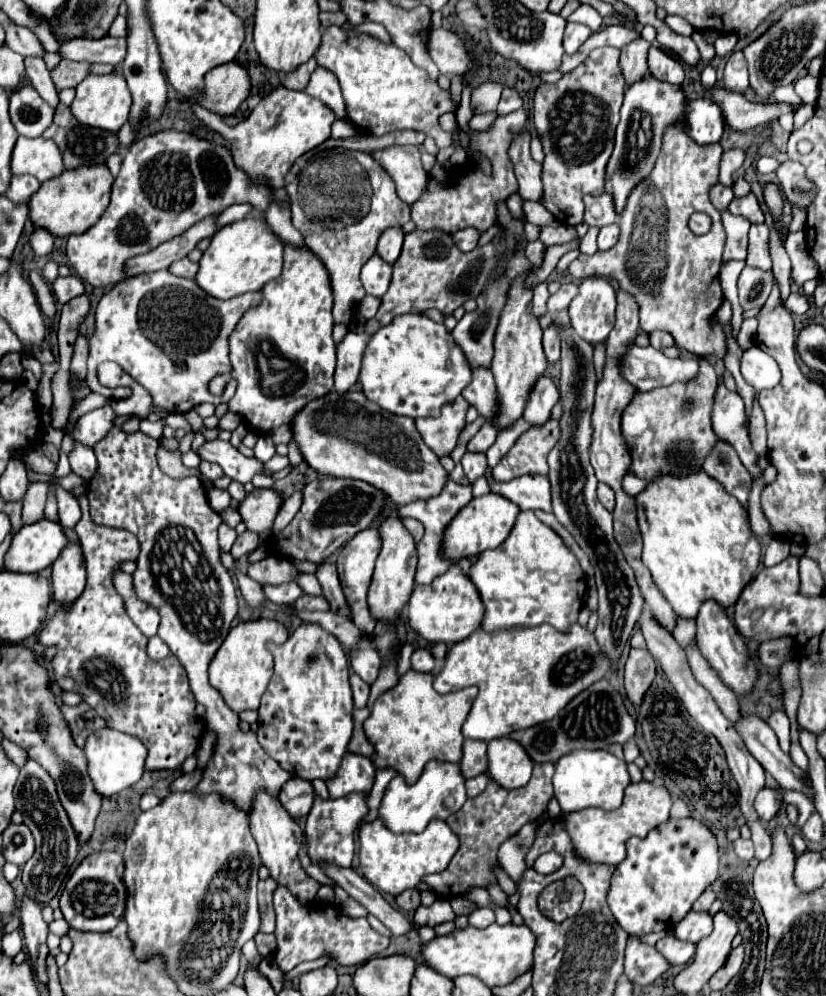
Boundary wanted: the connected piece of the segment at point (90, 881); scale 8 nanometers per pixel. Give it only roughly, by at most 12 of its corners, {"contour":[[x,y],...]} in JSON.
{"contour":[[87,855],[61,893],[71,929],[111,931],[125,913],[123,857]]}

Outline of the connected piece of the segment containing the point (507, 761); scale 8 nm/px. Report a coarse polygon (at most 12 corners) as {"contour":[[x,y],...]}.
{"contour":[[491,741],[487,773],[503,789],[523,787],[533,761],[515,741]]}

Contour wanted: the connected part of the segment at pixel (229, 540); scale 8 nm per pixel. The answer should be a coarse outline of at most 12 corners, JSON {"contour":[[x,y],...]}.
{"contour":[[223,523],[219,527],[219,547],[229,551],[235,531]]}

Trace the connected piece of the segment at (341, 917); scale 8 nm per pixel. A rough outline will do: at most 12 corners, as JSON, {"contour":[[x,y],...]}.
{"contour":[[273,895],[277,949],[291,971],[329,955],[361,965],[389,945],[365,917]]}

